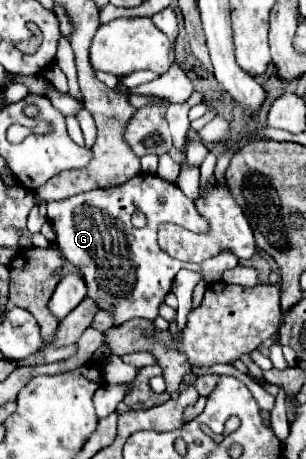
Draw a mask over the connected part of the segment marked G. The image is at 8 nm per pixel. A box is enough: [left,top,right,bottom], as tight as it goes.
[46,174,238,324]

